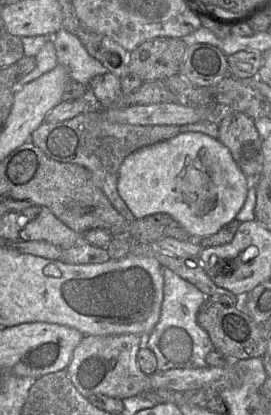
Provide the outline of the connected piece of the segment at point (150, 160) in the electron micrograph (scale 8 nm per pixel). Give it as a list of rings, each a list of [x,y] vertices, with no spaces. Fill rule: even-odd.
[[[184,132],[129,154],[120,166],[117,189],[136,219],[167,213],[187,230],[192,239],[200,239],[215,234],[236,218],[245,202],[249,182],[229,149],[218,139],[200,132]]]

